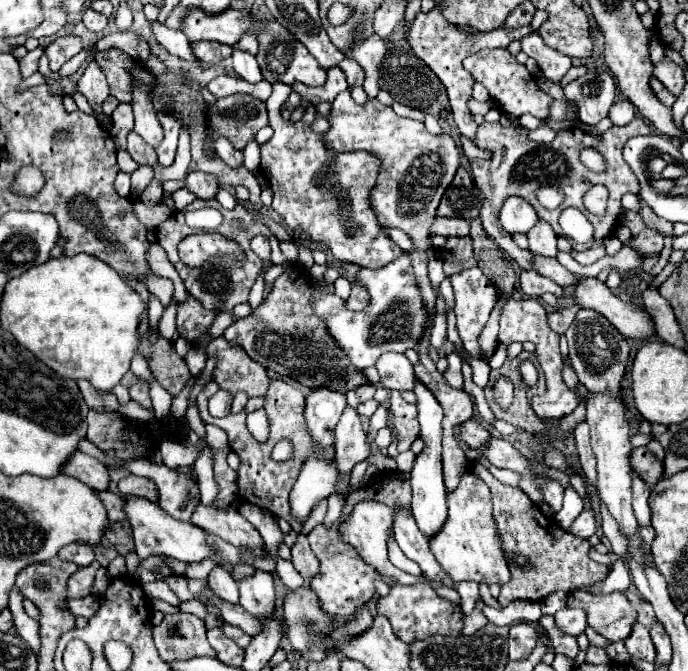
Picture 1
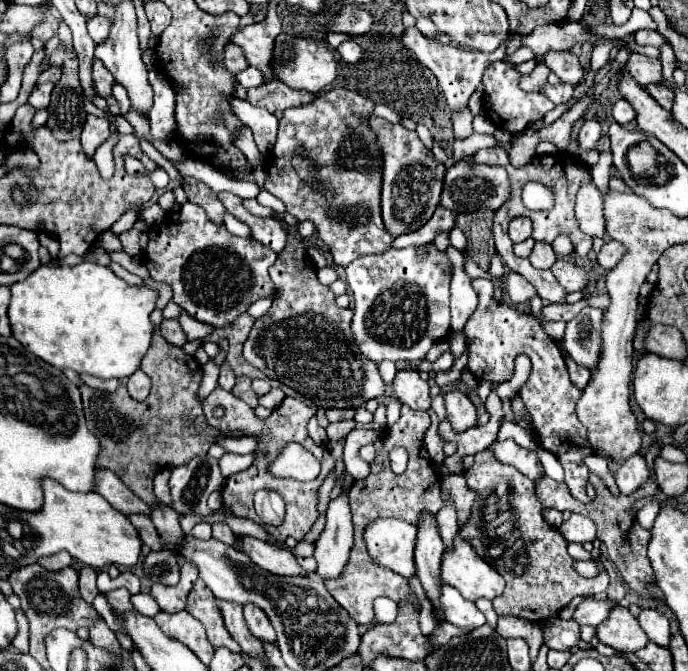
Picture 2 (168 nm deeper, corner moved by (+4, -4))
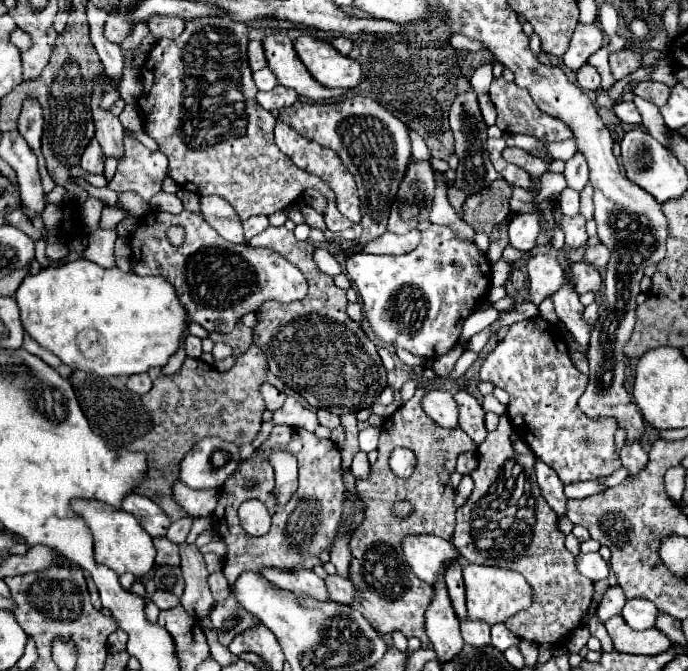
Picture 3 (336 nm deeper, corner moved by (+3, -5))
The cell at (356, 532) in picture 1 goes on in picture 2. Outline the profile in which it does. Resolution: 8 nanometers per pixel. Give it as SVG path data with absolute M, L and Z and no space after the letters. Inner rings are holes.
M376 518L364 528L364 542L372 560L404 578L414 574L414 538L416 526L398 518Z

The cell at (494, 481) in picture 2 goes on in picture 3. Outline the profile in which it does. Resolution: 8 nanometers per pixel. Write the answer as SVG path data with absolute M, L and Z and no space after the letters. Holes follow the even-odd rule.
M501 415L499 427L487 435L485 443L477 449L479 465L471 473L475 481L475 489L467 503L457 511L455 521L455 533L453 533L453 545L459 549L459 553L475 565L487 565L487 567L505 567L519 571L527 581L533 585L533 605L517 617L509 619L507 629L515 633L519 639L537 643L537 645L561 645L567 639L567 633L573 633L577 627L581 627L581 619L589 609L591 595L593 595L593 581L583 577L575 567L575 555L565 551L565 535L557 527L557 515L553 509L549 509L547 501L539 493L539 485L535 479L535 457L533 455L519 455L513 451L513 445L509 441L513 433L513 427L509 423L507 415Z

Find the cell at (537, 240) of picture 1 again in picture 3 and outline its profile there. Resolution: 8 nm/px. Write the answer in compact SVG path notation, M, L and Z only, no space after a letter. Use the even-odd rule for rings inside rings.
M533 255L527 261L529 295L535 305L551 297L565 283L565 271L553 255Z

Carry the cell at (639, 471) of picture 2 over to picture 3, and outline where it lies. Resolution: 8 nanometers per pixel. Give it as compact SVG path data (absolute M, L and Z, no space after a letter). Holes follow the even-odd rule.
M631 441L631 443L625 443L621 449L619 449L619 455L621 455L621 461L623 461L623 467L629 469L629 473L637 473L639 469L643 469L647 465L647 453L643 451L641 443L639 441Z

